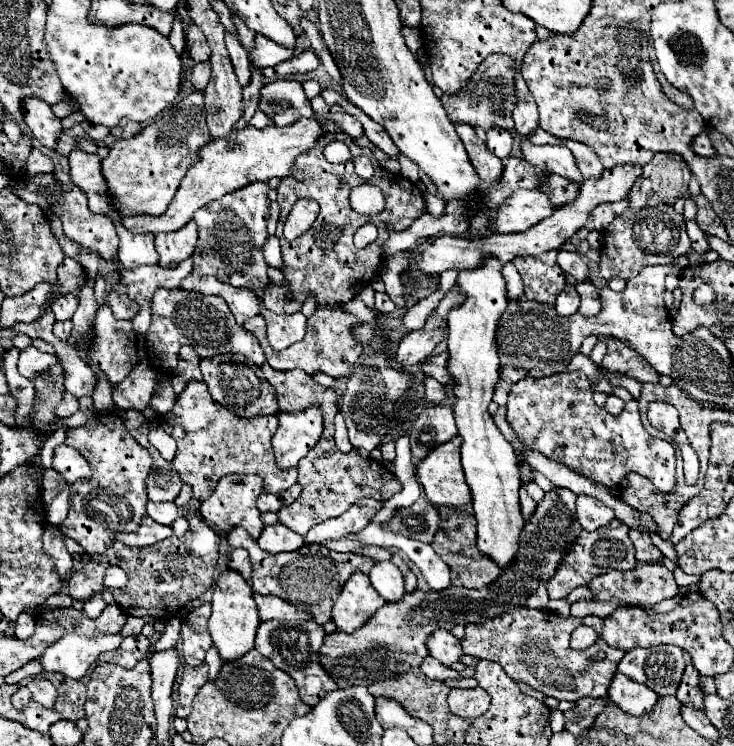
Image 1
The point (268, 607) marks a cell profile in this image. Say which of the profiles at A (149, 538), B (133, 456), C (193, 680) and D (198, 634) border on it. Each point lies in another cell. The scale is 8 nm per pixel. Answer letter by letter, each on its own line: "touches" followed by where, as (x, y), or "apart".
A: apart
B: apart
C: apart
D: apart

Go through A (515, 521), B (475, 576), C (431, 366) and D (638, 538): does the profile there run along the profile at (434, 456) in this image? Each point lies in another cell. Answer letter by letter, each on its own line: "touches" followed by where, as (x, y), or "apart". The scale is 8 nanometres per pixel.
A: touches (462, 467)
B: touches (449, 506)
C: apart
D: apart

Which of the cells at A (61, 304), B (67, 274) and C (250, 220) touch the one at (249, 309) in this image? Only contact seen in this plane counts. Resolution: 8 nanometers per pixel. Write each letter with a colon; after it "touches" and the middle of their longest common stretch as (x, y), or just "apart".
A: apart
B: apart
C: touches (238, 287)

